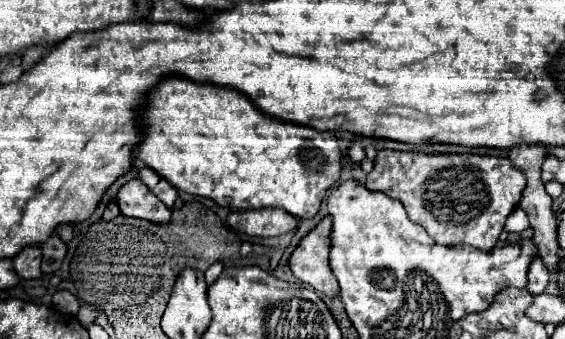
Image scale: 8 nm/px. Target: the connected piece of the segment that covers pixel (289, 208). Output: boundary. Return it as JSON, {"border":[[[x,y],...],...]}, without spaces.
{"border":[[[168,77],[164,79],[152,93],[150,93],[150,103],[144,107],[142,111],[142,143],[136,147],[136,159],[142,161],[146,167],[154,169],[158,175],[162,175],[168,183],[172,183],[176,189],[186,191],[190,195],[198,195],[198,197],[206,197],[212,199],[214,203],[218,203],[220,207],[228,207],[232,211],[244,211],[244,209],[260,209],[260,207],[280,207],[286,213],[298,217],[298,219],[312,219],[318,209],[322,199],[326,197],[326,191],[340,179],[340,143],[332,133],[320,133],[316,129],[310,127],[302,127],[302,125],[294,125],[294,123],[284,123],[278,119],[272,119],[264,113],[260,113],[252,101],[248,101],[248,97],[242,97],[238,91],[232,89],[224,89],[224,87],[216,87],[216,85],[200,85],[188,79],[180,79],[180,77]]]}

